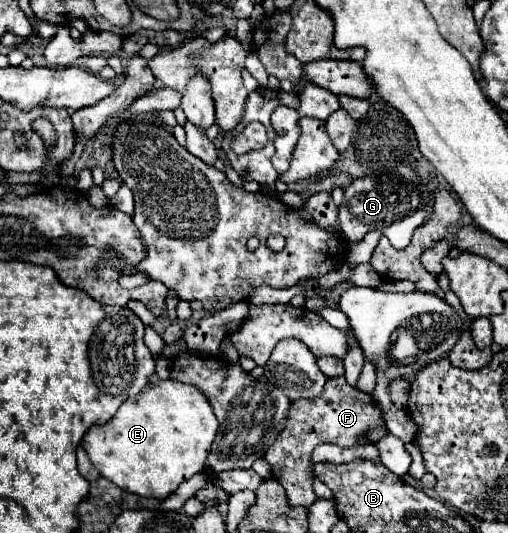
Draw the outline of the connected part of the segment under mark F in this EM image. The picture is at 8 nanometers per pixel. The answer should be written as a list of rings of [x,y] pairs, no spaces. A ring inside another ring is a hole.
[[[344,377],[328,379],[324,391],[316,399],[296,399],[292,401],[290,415],[286,427],[274,441],[274,445],[266,451],[264,459],[272,467],[272,475],[286,489],[286,497],[290,507],[310,507],[318,497],[312,489],[314,485],[314,465],[312,451],[322,443],[334,443],[340,447],[354,447],[366,443],[378,443],[386,437],[388,429],[384,427],[384,417],[376,401],[356,389],[350,387]]]

